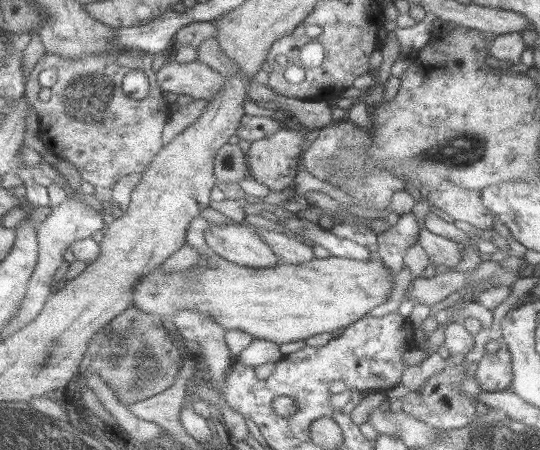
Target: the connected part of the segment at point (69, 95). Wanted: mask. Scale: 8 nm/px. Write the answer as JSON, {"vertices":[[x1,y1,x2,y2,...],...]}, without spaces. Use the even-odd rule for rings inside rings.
{"vertices":[[50,53,43,55,36,64,28,81,28,92,30,103,35,107,40,117,41,129,43,133,42,142,51,149,53,153,63,160,66,160,79,171,83,182,89,182,95,187,96,198,101,202,114,200,114,191,121,178,132,173,144,173,158,157,159,152,165,145,165,129,167,123,171,121,170,101,165,98,162,83,159,81,159,67,155,65,155,54,95,54,95,56,85,56,79,60,65,60,59,54],[55,68,58,71,58,82,47,91,39,77,43,69],[133,69,141,69,149,77,152,90,143,99,135,99,127,87,123,87,123,81,127,75,131,75]]}

